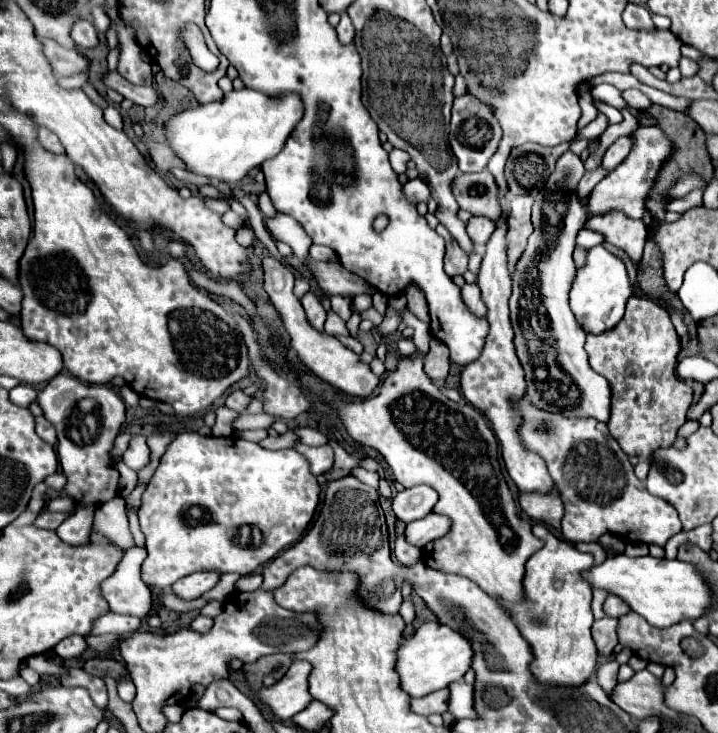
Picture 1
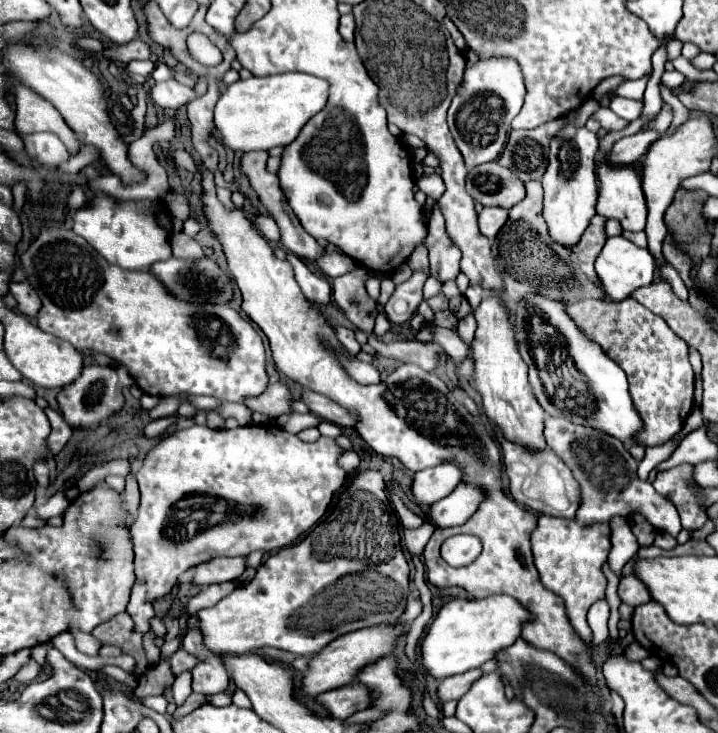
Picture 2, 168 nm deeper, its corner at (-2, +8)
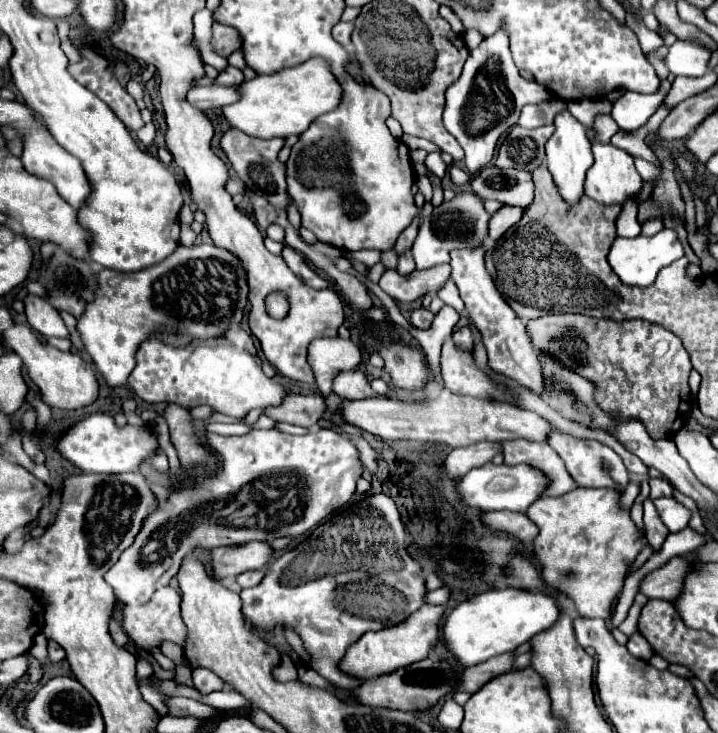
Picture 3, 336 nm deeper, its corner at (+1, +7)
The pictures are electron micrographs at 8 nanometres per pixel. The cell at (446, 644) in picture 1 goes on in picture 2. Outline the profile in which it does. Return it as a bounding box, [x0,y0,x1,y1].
[419,595,529,679]

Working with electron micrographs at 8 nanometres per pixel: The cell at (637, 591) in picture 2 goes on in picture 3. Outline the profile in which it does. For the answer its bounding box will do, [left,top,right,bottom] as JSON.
[640,556,696,600]

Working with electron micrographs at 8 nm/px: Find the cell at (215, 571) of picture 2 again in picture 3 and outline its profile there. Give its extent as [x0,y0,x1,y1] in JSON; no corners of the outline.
[212,542,272,578]

